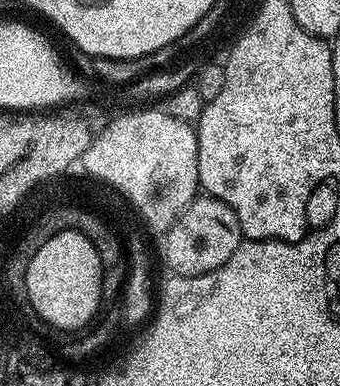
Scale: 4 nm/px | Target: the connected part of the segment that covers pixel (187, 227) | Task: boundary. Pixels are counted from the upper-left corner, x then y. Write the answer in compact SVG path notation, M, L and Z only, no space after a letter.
M203 195L186 217L177 218L176 223L172 223L172 227L161 234L160 240L162 257L170 268L169 272L179 277L192 277L216 271L216 267L224 267L244 238L236 211L232 211L232 207L220 199Z

